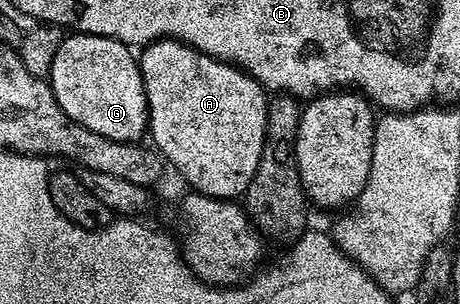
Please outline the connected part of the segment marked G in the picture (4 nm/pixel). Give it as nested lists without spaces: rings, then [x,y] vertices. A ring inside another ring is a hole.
[[[74,32],[63,37],[60,52],[56,52],[56,60],[52,60],[48,75],[50,87],[54,89],[60,108],[64,108],[64,112],[73,122],[88,128],[93,134],[108,136],[117,142],[138,142],[141,134],[147,133],[150,120],[146,107],[146,89],[142,83],[142,67],[139,59],[130,54],[133,54],[131,47],[114,38]]]

